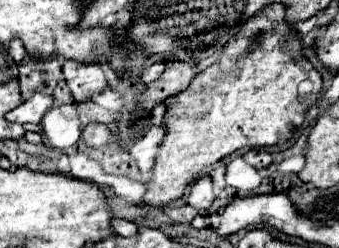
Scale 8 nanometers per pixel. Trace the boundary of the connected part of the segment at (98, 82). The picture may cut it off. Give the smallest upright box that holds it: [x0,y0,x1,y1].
[62,61,108,101]

